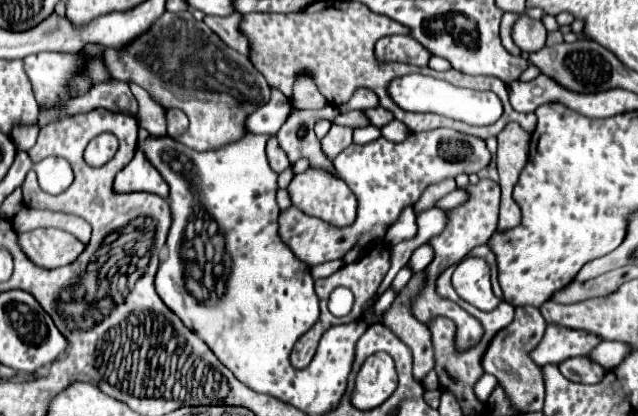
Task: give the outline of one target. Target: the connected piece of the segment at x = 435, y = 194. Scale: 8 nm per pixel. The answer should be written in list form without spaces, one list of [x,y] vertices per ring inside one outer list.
[[[451,178],[451,180],[445,180],[445,182],[441,182],[441,184],[429,186],[429,188],[423,192],[423,196],[419,198],[419,202],[413,206],[415,214],[421,214],[421,212],[433,208],[443,196],[447,196],[447,194],[453,192],[453,190],[455,190],[455,180],[453,180],[453,178]]]

